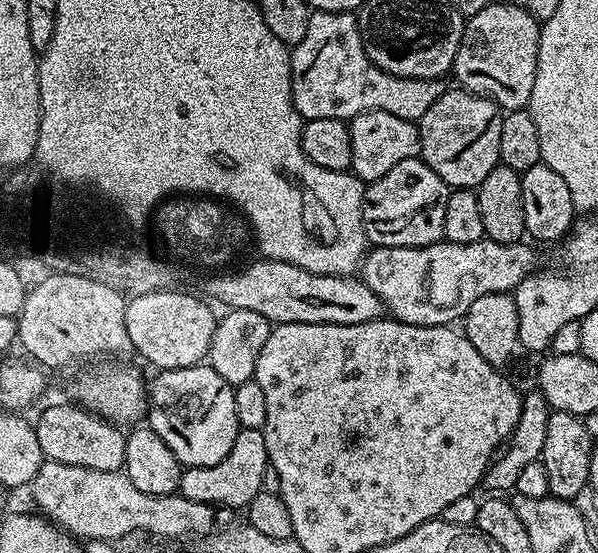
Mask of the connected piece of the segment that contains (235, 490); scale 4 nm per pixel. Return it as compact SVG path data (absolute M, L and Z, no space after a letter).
M243 427L238 430L235 445L231 445L227 457L223 457L219 465L187 467L182 470L179 494L191 501L212 503L215 507L245 509L248 508L249 502L262 491L263 473L267 473L269 467L264 430Z

